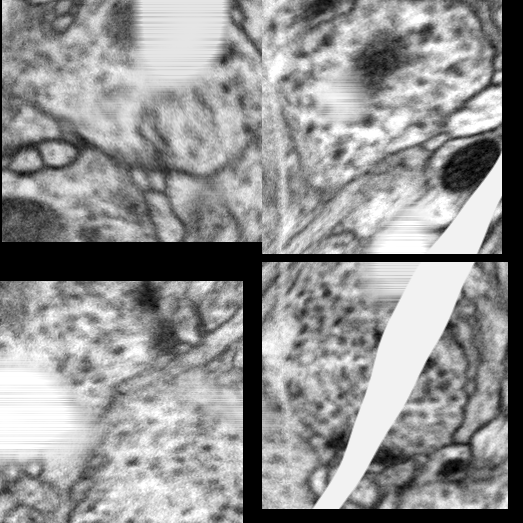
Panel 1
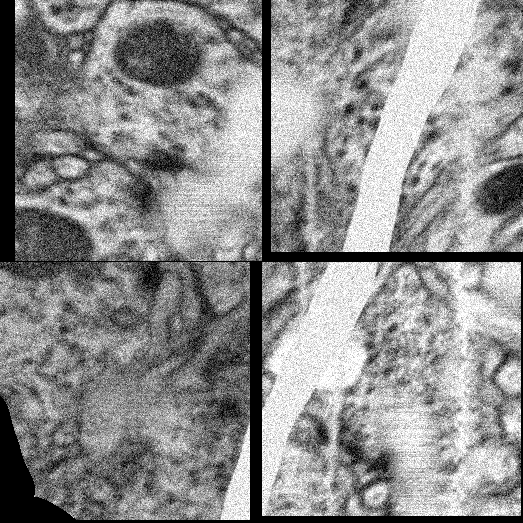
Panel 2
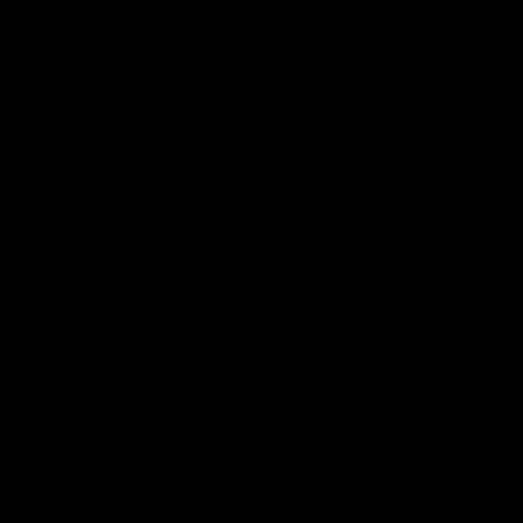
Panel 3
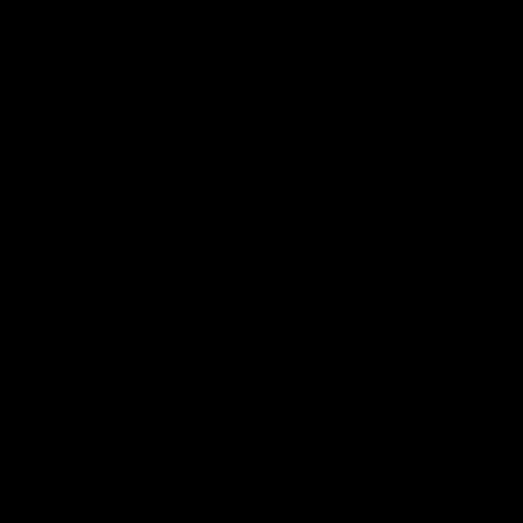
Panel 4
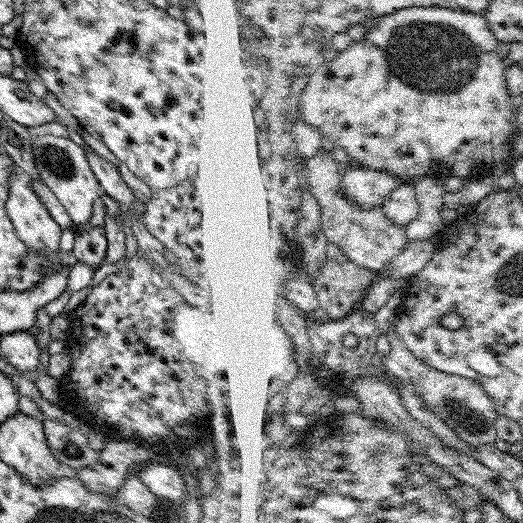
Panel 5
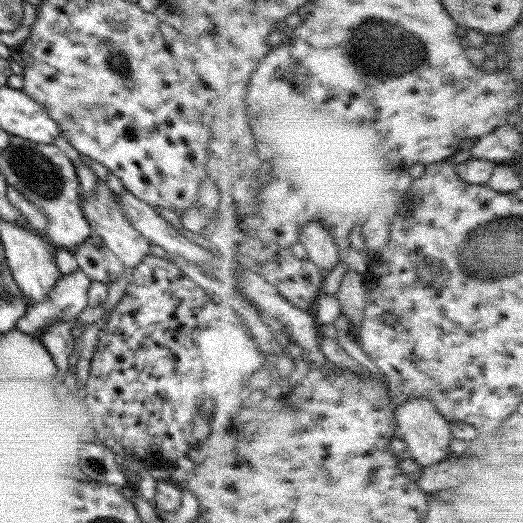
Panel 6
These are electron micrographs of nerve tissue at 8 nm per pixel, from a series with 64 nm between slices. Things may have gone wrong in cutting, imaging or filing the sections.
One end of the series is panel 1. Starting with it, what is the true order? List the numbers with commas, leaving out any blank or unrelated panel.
1, 6, 2, 5

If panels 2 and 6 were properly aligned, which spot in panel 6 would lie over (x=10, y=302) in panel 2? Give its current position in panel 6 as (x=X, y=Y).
(x=505, y=310)

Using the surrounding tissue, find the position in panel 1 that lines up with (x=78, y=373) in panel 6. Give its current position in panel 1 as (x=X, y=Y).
(x=479, y=369)

